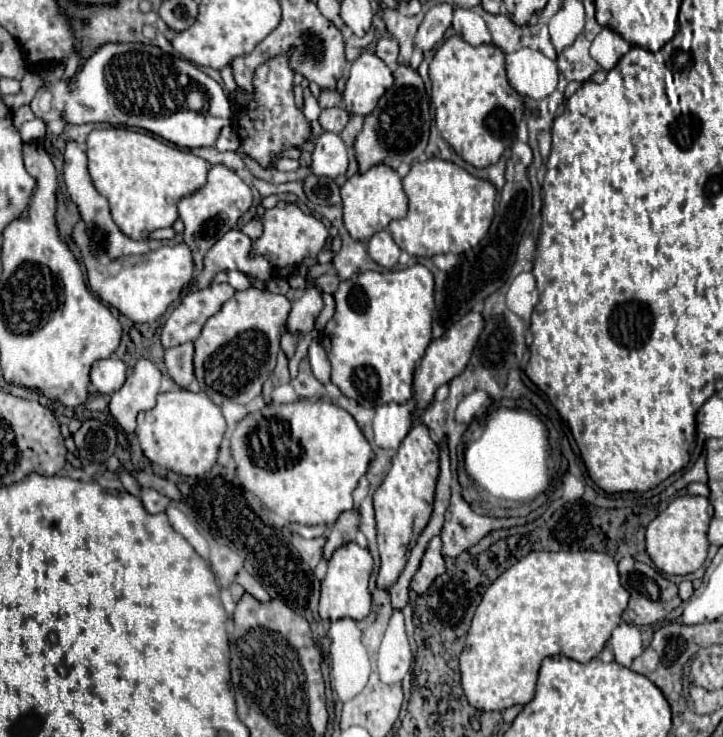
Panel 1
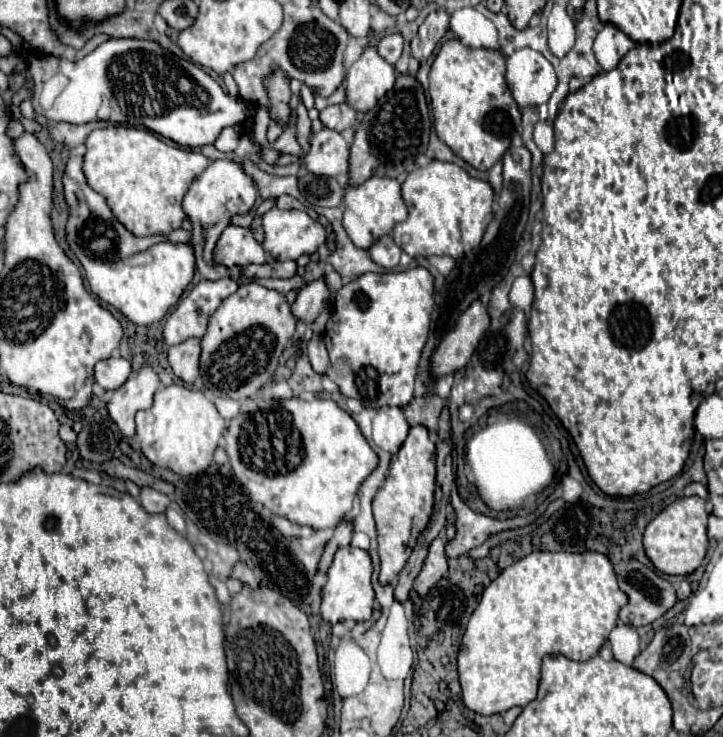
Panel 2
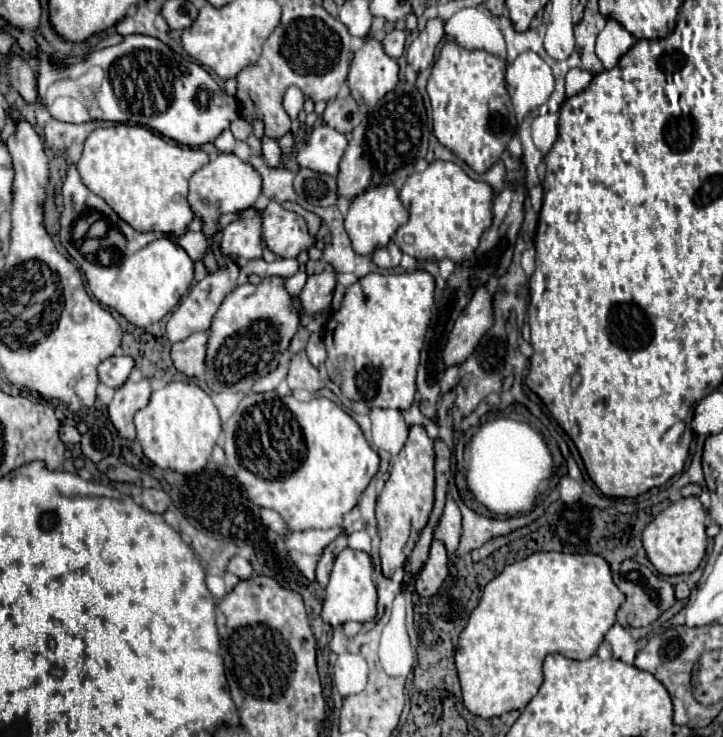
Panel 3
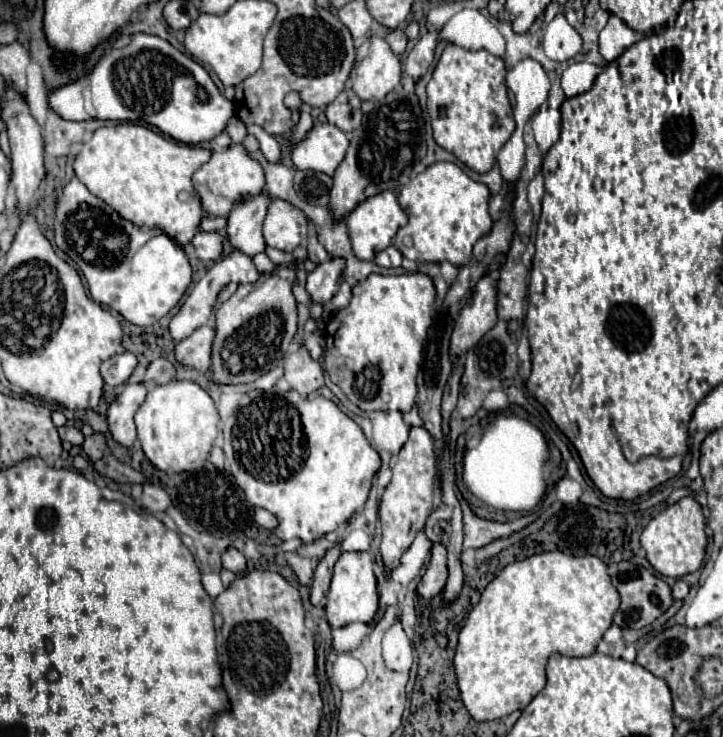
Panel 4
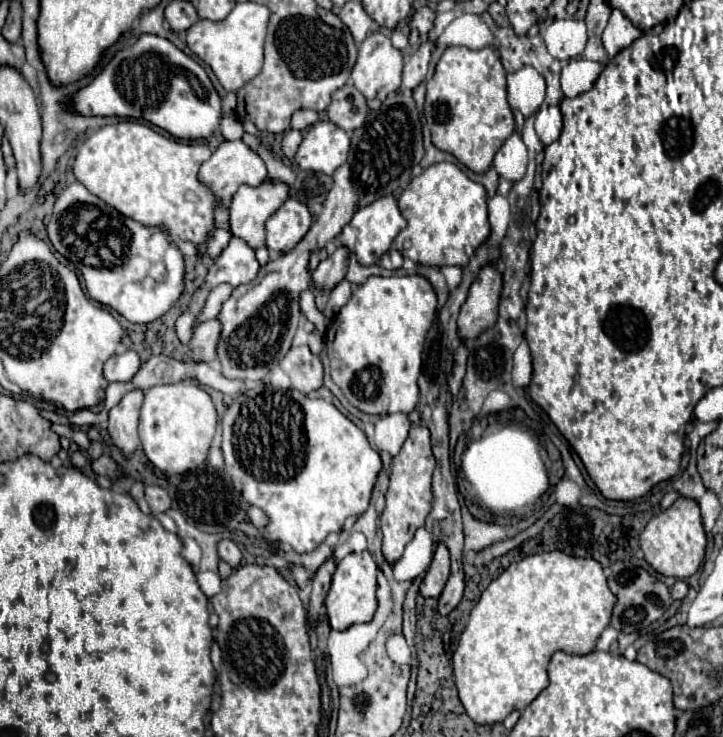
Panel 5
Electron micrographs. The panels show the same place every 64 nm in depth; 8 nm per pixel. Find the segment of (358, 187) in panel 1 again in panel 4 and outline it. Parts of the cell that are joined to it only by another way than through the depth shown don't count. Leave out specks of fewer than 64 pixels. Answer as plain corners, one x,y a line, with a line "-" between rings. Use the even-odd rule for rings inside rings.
386,190
382,194
374,194
374,196
366,198
346,216
346,226
348,226
348,234
350,234
350,240
352,240
354,254
362,260
374,260
374,256
380,250
386,250
390,246
398,228
406,226
406,222
408,222
406,212
398,204
398,198
392,190

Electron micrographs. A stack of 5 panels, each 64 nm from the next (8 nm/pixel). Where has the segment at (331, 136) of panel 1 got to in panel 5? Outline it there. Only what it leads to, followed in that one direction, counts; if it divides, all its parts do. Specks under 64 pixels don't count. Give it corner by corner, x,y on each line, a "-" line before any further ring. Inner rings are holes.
318,120
312,124
294,156
300,170
318,170
332,174
348,158
350,136
336,124
328,120

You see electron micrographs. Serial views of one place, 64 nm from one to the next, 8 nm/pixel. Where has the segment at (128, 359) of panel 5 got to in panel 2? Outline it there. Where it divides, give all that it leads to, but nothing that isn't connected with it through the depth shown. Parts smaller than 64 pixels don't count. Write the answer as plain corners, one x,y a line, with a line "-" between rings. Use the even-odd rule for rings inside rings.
112,356
108,360
100,360
94,368
94,380
104,390
118,390
130,376
130,362
122,356

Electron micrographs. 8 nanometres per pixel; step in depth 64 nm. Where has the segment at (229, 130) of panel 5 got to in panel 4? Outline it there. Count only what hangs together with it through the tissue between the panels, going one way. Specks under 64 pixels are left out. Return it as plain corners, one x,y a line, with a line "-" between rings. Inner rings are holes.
232,118
230,122
228,122
228,126
226,126
226,132
230,134
230,138
232,138
232,142
234,144
242,144
242,140
246,138
246,124
240,120
240,118

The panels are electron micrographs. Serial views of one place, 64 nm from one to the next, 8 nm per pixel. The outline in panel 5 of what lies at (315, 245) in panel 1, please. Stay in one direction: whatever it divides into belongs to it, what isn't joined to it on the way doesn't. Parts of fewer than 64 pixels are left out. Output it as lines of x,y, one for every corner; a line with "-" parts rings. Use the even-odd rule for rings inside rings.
288,198
268,220
266,220
266,248
272,254
292,250
310,230
312,216
308,206

